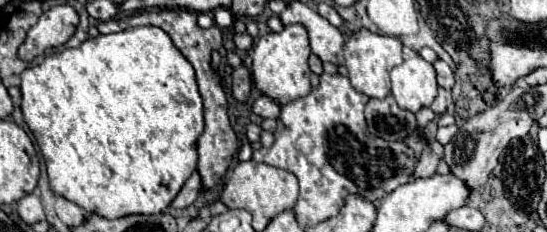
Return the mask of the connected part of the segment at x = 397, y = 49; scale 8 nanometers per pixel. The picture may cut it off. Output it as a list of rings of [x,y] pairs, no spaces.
[[[360,28],[344,44],[344,58],[352,86],[370,98],[384,98],[390,92],[390,70],[402,62],[402,40]]]

